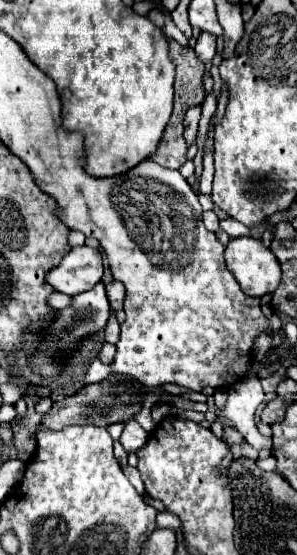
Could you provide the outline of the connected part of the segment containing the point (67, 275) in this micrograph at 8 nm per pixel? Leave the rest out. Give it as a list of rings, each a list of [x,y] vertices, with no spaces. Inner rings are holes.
[[[79,246],[71,248],[71,252],[61,260],[61,264],[47,274],[47,282],[51,282],[57,292],[77,296],[91,290],[101,280],[101,276],[103,262],[99,250]]]

